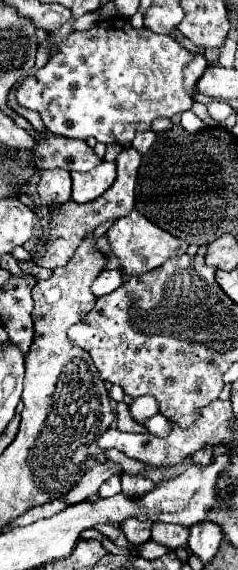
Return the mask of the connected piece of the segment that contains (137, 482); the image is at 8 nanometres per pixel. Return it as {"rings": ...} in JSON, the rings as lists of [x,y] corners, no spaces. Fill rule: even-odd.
{"rings":[[[122,474],[122,492],[126,496],[132,496],[132,498],[142,498],[146,496],[148,492],[152,492],[156,488],[156,484],[144,476],[128,476],[128,474]]]}

